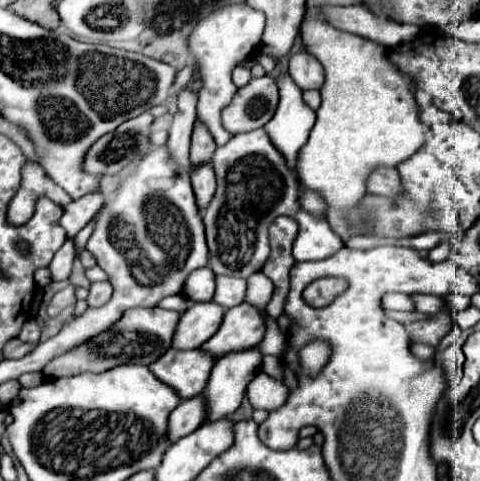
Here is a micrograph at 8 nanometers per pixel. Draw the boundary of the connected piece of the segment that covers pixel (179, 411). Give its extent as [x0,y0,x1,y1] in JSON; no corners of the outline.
[169,396,207,440]

